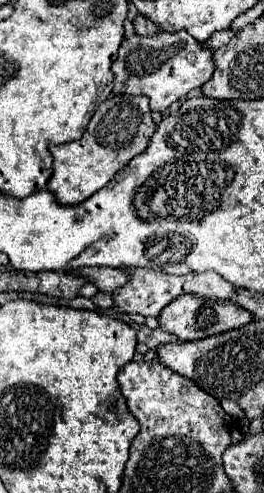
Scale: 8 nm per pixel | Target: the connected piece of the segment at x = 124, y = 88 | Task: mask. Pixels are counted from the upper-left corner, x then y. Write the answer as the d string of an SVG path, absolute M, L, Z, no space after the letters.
M186 30L180 32L158 32L152 36L130 36L124 38L120 54L112 64L114 94L144 94L150 98L154 112L164 112L170 104L184 98L194 88L204 86L214 72L214 52L192 38Z

